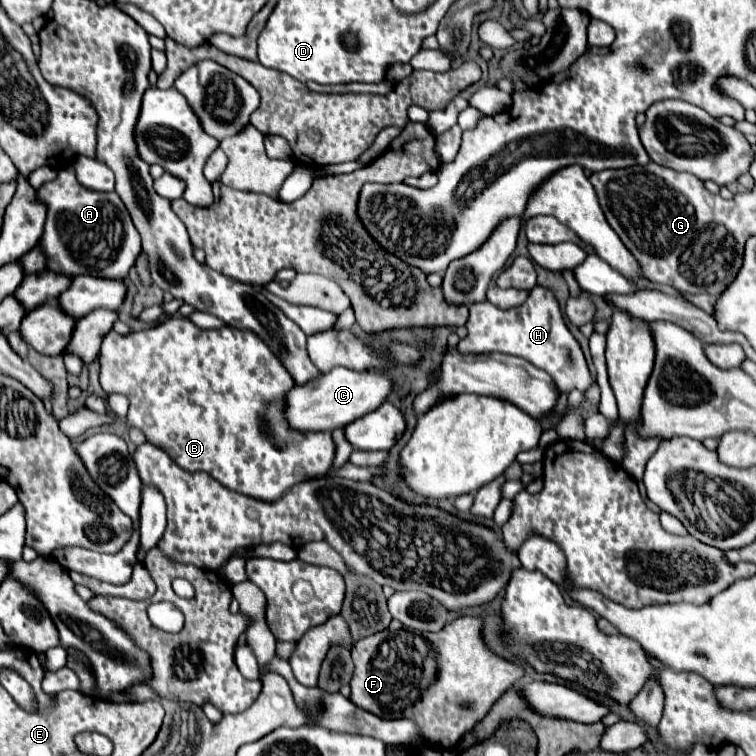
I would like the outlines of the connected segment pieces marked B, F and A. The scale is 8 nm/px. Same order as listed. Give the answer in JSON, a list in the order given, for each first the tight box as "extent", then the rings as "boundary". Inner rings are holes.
[{"extent":[99,317,335,501],"boundary":[[[169,317],[169,319],[165,319],[163,323],[159,323],[151,329],[137,331],[137,333],[131,333],[131,335],[117,335],[115,331],[109,331],[107,337],[103,339],[103,345],[101,345],[99,363],[101,363],[101,387],[105,389],[105,393],[113,393],[113,391],[123,393],[131,401],[129,413],[127,413],[127,425],[129,427],[141,429],[145,433],[147,441],[161,447],[183,469],[187,469],[187,471],[205,471],[211,477],[215,477],[221,485],[225,485],[233,491],[239,491],[243,495],[251,495],[251,497],[263,499],[263,501],[275,501],[287,489],[291,489],[295,483],[325,475],[327,469],[333,463],[335,443],[333,443],[331,433],[317,433],[317,431],[299,433],[299,431],[295,431],[287,425],[287,421],[283,417],[285,395],[287,395],[289,389],[295,387],[295,381],[287,373],[287,369],[283,369],[283,363],[267,349],[263,339],[257,337],[255,333],[251,333],[249,329],[235,329],[235,327],[227,327],[227,325],[221,327],[221,329],[201,329],[187,317]]]},{"extent":[351,615,523,749],"boundary":[[[463,615],[447,623],[439,633],[413,633],[405,629],[399,621],[393,621],[389,629],[365,637],[353,645],[355,673],[351,679],[351,701],[383,719],[411,719],[415,721],[425,739],[439,749],[449,749],[459,743],[465,731],[473,729],[475,721],[481,721],[491,705],[511,687],[519,685],[523,677],[523,665],[511,663],[495,655],[483,639],[483,619]]]},{"extent":[37,167,141,279],"boundary":[[[73,167],[59,171],[57,179],[37,191],[47,205],[47,223],[41,247],[47,253],[47,269],[63,275],[95,275],[105,279],[125,279],[141,253],[141,237],[117,193],[91,191],[79,185]]]}]

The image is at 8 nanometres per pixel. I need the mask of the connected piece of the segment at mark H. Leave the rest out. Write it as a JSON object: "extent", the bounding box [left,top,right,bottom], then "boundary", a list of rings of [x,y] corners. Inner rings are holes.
{"extent":[457,285,593,393],"boundary":[[[539,285],[529,293],[529,299],[523,305],[507,309],[507,311],[491,305],[489,301],[473,303],[469,307],[469,319],[465,327],[469,333],[457,345],[461,353],[501,351],[501,353],[523,357],[531,365],[547,371],[555,379],[555,385],[561,393],[569,393],[571,389],[585,391],[593,383],[583,351],[579,343],[575,341],[575,337],[565,327],[559,303],[555,301],[551,291]]]}

